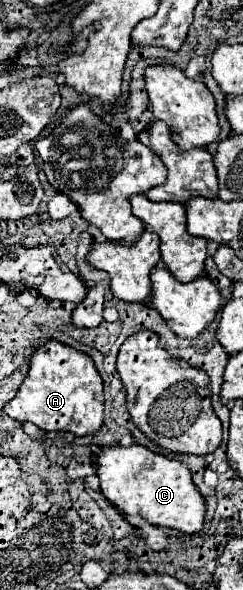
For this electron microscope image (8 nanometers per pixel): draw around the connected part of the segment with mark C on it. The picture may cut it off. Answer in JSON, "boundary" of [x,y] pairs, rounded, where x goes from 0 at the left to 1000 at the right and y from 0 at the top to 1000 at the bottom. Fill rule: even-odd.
{"boundary":[[[477,753],[420,759],[395,803],[412,810],[412,834],[502,871],[584,875],[634,892],[708,895],[757,905],[807,905],[831,898],[848,868],[840,844],[790,817],[782,797],[749,783],[617,766],[576,753],[543,753],[527,759]]]}

